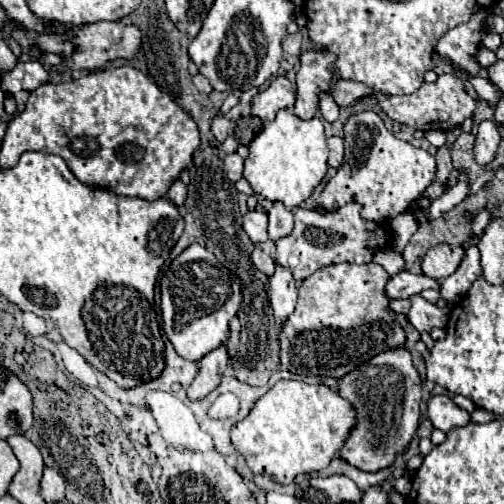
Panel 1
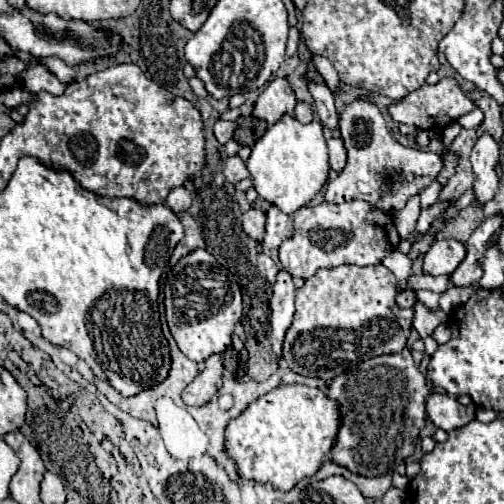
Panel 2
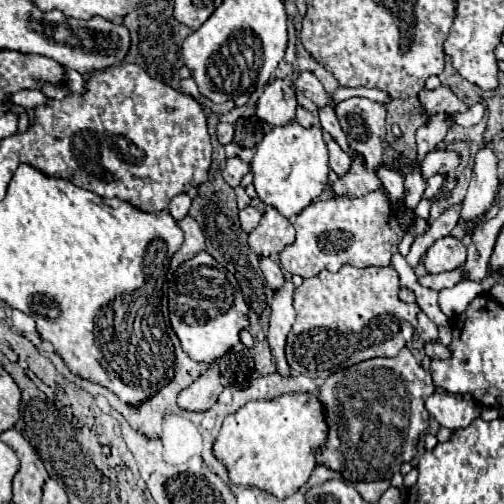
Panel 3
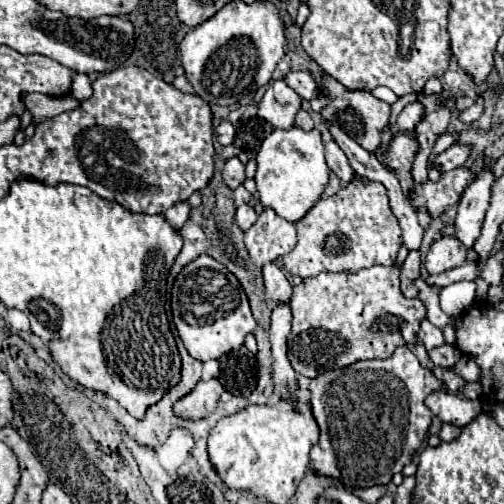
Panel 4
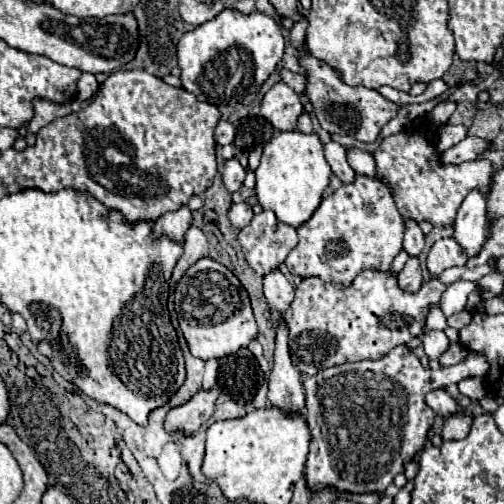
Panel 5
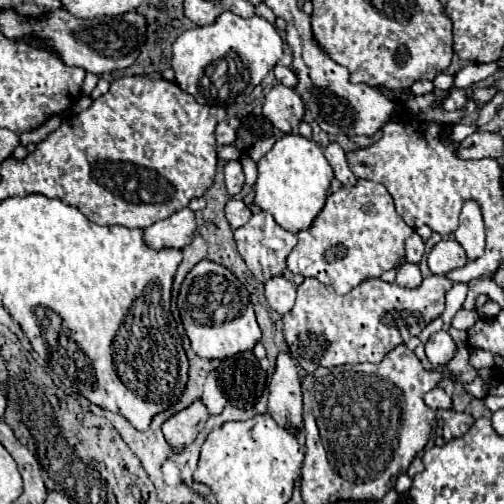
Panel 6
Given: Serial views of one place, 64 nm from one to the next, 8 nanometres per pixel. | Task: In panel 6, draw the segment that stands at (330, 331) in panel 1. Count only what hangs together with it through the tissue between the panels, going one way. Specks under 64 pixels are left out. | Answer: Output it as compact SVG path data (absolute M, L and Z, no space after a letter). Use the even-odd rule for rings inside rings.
M434 274L430 278L424 278L424 282L414 290L400 288L398 284L388 284L376 278L376 280L364 280L364 284L356 286L352 292L338 296L332 286L326 286L318 282L316 278L306 278L298 286L298 298L292 312L284 316L284 338L292 358L298 360L298 364L306 372L314 372L318 366L332 368L340 364L358 364L358 362L378 364L394 346L404 344L410 336L418 336L426 324L442 316L444 296L452 286L454 286L452 280L448 280L446 276L434 276Z

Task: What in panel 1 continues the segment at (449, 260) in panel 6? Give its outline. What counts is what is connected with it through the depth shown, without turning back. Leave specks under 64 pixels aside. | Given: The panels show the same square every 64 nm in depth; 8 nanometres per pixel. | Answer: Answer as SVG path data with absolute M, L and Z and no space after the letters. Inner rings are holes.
M450 244L432 246L422 260L422 272L430 278L442 280L452 272L456 272L462 258L464 258L462 246L450 246Z

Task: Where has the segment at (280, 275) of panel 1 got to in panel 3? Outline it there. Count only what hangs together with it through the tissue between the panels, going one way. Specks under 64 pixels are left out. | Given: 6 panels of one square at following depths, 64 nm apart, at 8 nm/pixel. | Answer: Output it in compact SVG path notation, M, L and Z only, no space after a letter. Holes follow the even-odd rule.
M286 280L284 288L280 292L274 294L272 300L272 314L270 314L270 328L268 328L268 342L270 342L270 350L272 350L272 360L276 364L276 372L284 378L288 378L292 374L286 356L284 356L284 348L286 348L286 336L292 330L294 324L294 308L292 308L292 292L294 292L294 284L290 280Z

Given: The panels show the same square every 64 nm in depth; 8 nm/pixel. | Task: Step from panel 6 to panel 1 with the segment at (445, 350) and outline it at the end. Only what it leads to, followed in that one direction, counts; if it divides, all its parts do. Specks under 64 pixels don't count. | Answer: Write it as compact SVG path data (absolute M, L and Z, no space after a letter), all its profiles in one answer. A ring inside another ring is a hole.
M420 294L412 296L410 300L412 300L412 306L408 312L408 320L418 332L430 332L432 328L436 326L442 328L448 322L448 310L426 302Z

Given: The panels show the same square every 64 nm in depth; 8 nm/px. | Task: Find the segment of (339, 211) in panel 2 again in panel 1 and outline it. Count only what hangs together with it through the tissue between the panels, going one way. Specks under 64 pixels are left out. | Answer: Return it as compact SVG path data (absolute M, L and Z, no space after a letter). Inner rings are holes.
M348 202L338 210L304 210L298 208L294 220L294 232L276 242L276 262L288 268L296 280L304 280L316 270L342 264L370 264L374 254L384 248L388 240L388 226L384 222L370 222L360 216L362 206L358 202Z

